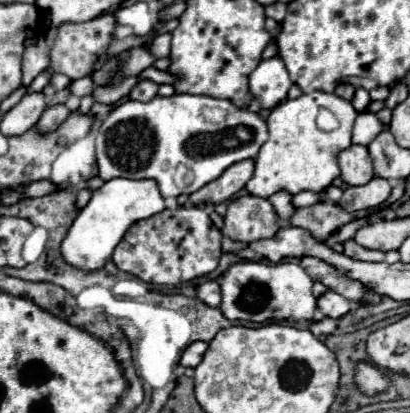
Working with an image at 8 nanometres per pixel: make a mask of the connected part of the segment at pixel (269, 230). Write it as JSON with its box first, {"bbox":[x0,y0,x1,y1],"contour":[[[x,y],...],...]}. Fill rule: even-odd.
{"bbox":[223,195,279,243],"contour":[[[245,195],[231,201],[223,227],[227,237],[243,243],[253,243],[257,239],[273,237],[277,231],[279,217],[267,199]]]}

